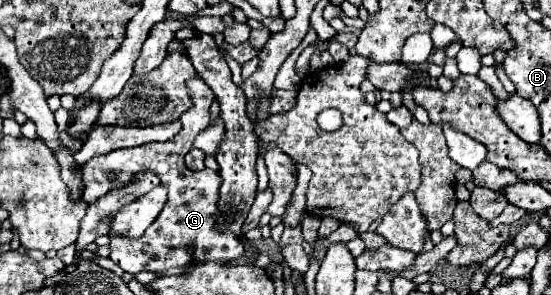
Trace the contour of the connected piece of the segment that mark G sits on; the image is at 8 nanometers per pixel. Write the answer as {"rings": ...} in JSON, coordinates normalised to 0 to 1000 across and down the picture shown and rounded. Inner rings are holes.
{"rings":[[[352,264],[345,278],[345,325],[352,359],[330,386],[330,441],[298,488],[265,488],[247,495],[236,508],[207,508],[185,536],[167,536],[149,563],[149,610],[152,610],[152,678],[160,692],[174,685],[181,664],[189,664],[203,637],[229,631],[240,597],[254,576],[276,576],[287,590],[290,617],[305,637],[305,685],[298,692],[294,719],[279,746],[279,759],[265,780],[265,793],[243,820],[232,807],[200,807],[200,881],[214,895],[232,929],[250,929],[258,915],[290,922],[319,902],[338,902],[341,888],[377,888],[377,881],[425,881],[443,854],[439,820],[417,793],[392,780],[396,746],[396,631],[399,603],[388,576],[363,576],[345,583],[334,556],[334,529],[348,502],[348,481],[363,441],[370,441],[381,420],[377,366],[388,339],[385,305],[367,278],[367,264]],[[341,834],[352,834],[341,847]]]}

